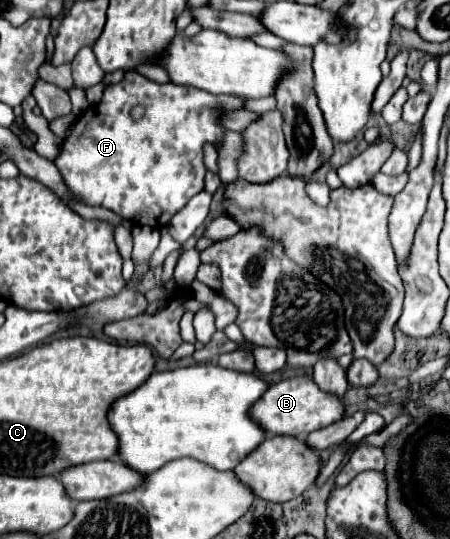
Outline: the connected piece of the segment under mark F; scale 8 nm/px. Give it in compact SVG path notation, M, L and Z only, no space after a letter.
M127 71L123 81L109 85L101 103L89 107L75 123L71 135L63 141L61 155L55 159L69 191L83 203L107 207L121 217L149 227L165 227L169 219L181 211L189 199L203 191L203 179L207 167L203 163L203 145L211 143L219 147L223 143L225 127L221 127L221 115L225 111L237 111L245 107L243 97L235 95L209 95L195 87L181 87L173 83L155 83L135 71Z

